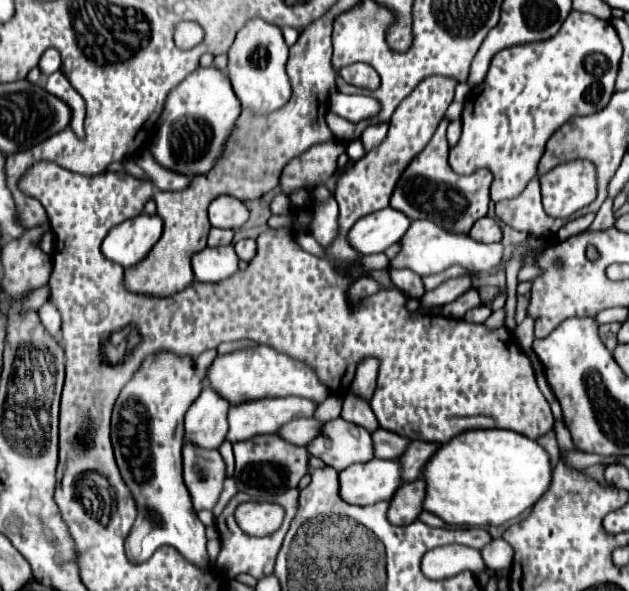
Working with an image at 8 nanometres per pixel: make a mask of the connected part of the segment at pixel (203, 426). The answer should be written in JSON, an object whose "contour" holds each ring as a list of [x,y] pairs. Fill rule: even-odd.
{"contour":[[[204,386],[202,394],[186,412],[186,440],[202,448],[218,448],[226,438],[228,408],[230,404],[220,394],[216,394],[210,386]]]}

